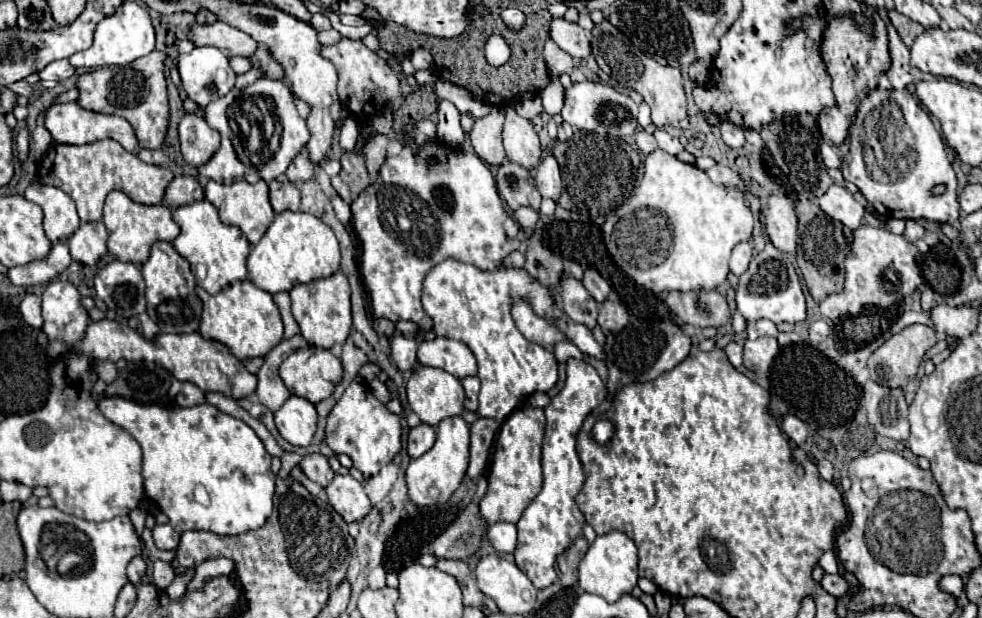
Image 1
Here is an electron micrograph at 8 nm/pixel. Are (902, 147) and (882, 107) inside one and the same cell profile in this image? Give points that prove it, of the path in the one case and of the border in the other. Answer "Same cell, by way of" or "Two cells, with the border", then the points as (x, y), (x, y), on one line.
Same cell, by way of (892, 128)

